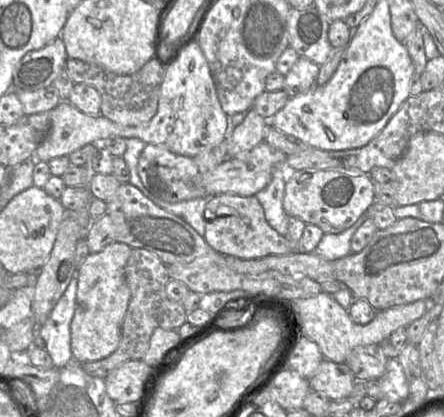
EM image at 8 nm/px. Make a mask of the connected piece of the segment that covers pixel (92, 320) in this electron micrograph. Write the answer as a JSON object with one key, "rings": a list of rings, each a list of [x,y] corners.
{"rings":[[[113,242],[98,253],[90,253],[79,268],[76,308],[70,325],[71,352],[75,363],[105,359],[118,348],[130,302],[125,267],[131,251],[126,243]]]}

